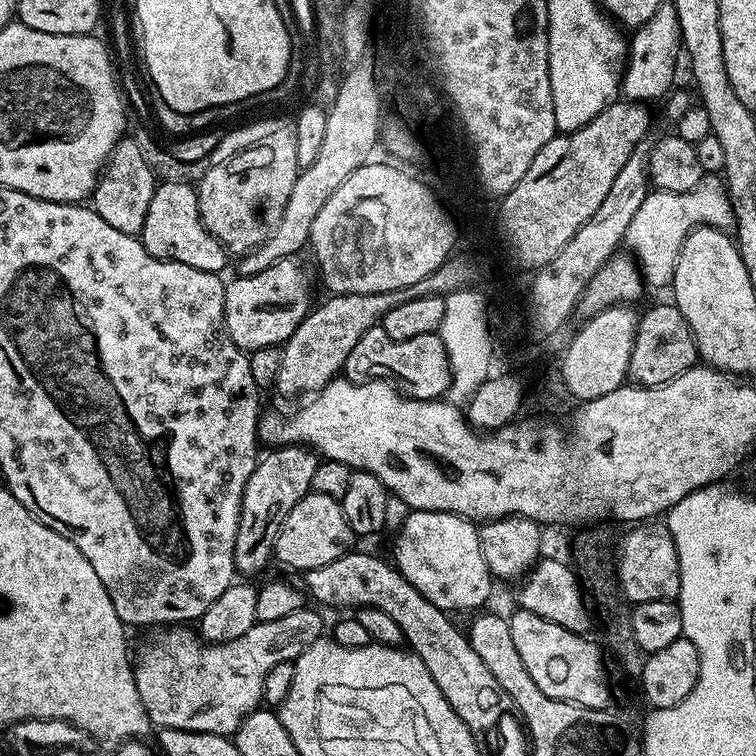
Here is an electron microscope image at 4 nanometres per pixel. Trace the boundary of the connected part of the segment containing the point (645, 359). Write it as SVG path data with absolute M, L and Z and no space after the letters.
M671 302L656 304L645 316L643 313L639 317L628 363L628 375L637 385L656 388L659 384L678 378L678 374L693 367L697 360L696 343L692 332L675 304Z

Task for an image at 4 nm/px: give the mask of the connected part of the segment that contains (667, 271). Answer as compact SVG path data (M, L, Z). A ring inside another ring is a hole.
M707 182L688 193L674 193L659 190L649 191L647 198L638 206L638 214L630 218L630 226L626 237L627 247L640 269L644 283L649 289L667 289L672 283L674 266L678 262L678 254L682 250L682 242L694 228L707 226L710 228L731 229L734 224L732 202L723 191L711 188Z

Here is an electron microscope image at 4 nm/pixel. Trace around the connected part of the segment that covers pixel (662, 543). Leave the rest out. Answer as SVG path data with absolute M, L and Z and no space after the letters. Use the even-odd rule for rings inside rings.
M636 526L624 536L620 549L614 552L614 575L620 585L620 595L629 605L655 600L675 601L680 595L678 550L671 534L663 527Z

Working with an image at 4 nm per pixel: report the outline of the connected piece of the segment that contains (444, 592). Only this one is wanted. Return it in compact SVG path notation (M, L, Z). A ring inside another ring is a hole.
M409 511L398 531L395 533L396 545L392 548L391 563L399 570L406 582L418 590L418 594L425 596L434 606L449 614L456 612L475 613L483 609L484 604L492 596L492 584L494 577L486 558L482 558L482 546L480 545L481 529L473 521L455 516L449 512L417 512Z

